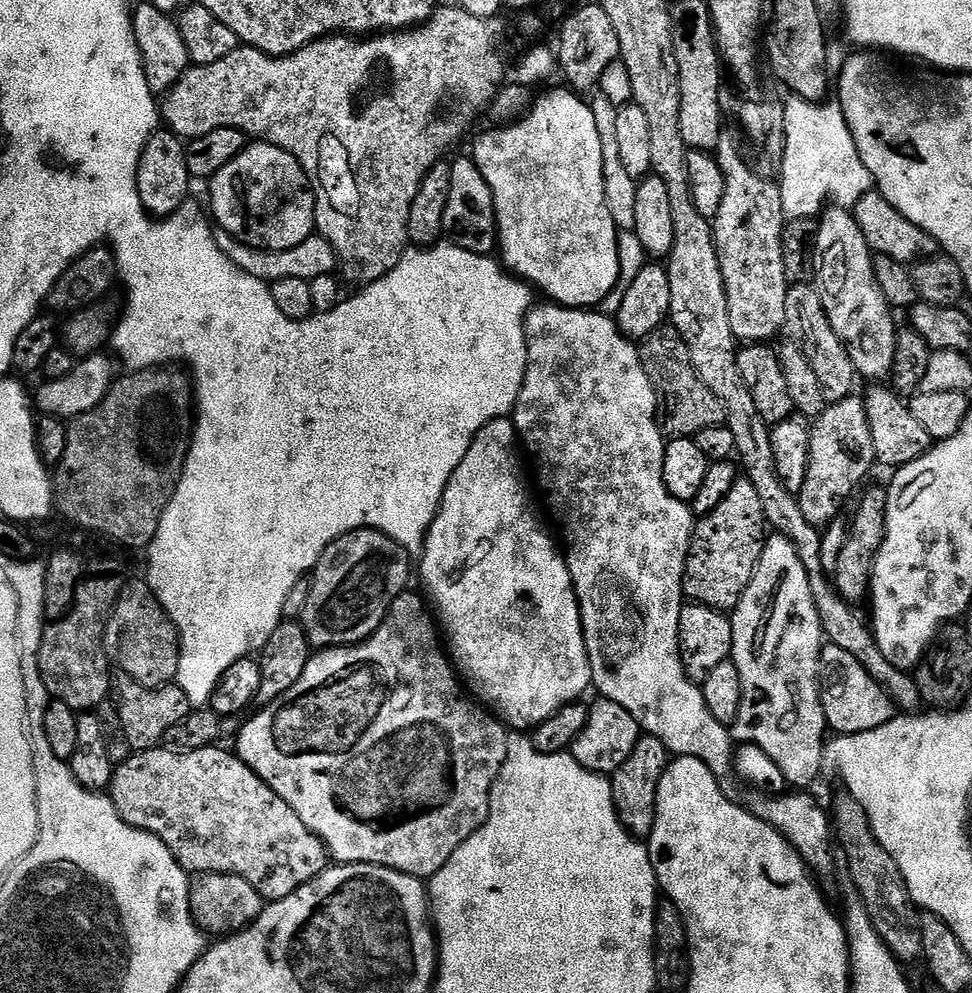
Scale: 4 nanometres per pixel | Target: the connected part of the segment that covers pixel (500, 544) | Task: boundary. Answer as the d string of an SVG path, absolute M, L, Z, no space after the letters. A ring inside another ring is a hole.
M511 419L492 420L478 430L470 450L466 450L466 458L454 470L450 482L444 491L440 510L434 522L428 528L428 537L424 539L424 550L419 557L420 580L424 583L423 591L434 609L435 619L442 629L446 641L446 651L456 669L459 679L466 685L469 693L476 692L475 699L498 714L509 729L531 730L546 718L553 716L562 706L575 704L581 699L584 691L592 688L592 667L588 661L588 651L584 645L584 627L580 621L580 603L576 600L576 591L572 588L570 572L561 549L540 529L532 508L528 505L528 496L524 493L524 480L520 477L520 460L516 457L518 437L516 425Z

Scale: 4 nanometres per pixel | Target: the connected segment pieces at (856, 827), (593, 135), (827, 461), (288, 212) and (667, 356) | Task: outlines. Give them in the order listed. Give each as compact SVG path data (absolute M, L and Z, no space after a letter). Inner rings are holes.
M841 794L836 800L834 836L839 847L840 844L844 847L844 856L848 859L848 872L852 875L852 884L856 887L865 910L868 911L867 919L874 931L880 935L885 947L891 950L893 957L901 965L919 961L922 956L922 934L918 909L910 902L908 887L902 878L900 867L874 838L870 822L862 806L853 796Z
M559 86L553 92L545 96L537 95L531 108L524 115L523 120L507 126L489 127L489 132L484 132L476 140L476 145L470 149L472 161L482 172L482 178L486 178L486 186L490 186L490 194L494 198L494 210L496 211L496 230L498 233L498 252L502 257L502 263L507 271L515 274L519 279L527 282L533 289L545 292L549 301L555 302L565 308L578 308L592 310L600 304L616 288L616 282L622 278L622 265L620 263L620 249L622 240L619 240L618 229L614 218L608 209L604 194L604 163L602 162L602 138L598 138L598 125L594 123L592 105L587 99L578 99L575 91L567 87Z
M853 394L836 404L828 404L825 412L811 425L806 482L798 493L798 499L802 514L806 514L814 526L831 525L840 512L840 503L865 483L863 480L867 478L868 471L876 464L868 410L865 401L861 397L859 400L858 396Z
M263 142L249 143L210 181L215 223L236 240L264 252L290 250L316 232L316 198L304 167L286 150Z
M665 326L654 330L639 345L640 361L656 391L660 431L668 438L694 438L702 430L724 424L724 404L698 378L690 362L688 348L676 329Z

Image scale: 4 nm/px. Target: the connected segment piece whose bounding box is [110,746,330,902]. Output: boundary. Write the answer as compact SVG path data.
M157 746L149 748L146 752L136 752L129 755L128 759L119 765L112 774L110 795L114 806L118 810L118 814L131 828L141 828L147 835L157 836L171 850L172 857L180 863L180 867L185 872L189 874L221 872L227 876L234 875L238 878L246 878L246 882L250 882L250 886L254 886L254 890L258 890L258 894L263 896L265 901L271 902L286 898L290 894L294 894L294 890L306 886L306 882L323 874L324 869L329 867L330 853L324 843L305 826L302 818L298 818L298 814L294 814L294 810L290 810L290 806L286 806L286 802L282 802L282 798L278 798L278 794L274 794L274 790L270 790L270 786L266 782L262 782L262 778L258 778L258 774L253 773L250 766L246 766L246 762L242 762L235 751L228 749L227 752L226 749L220 747L213 746L194 750L194 754L174 754L163 746Z

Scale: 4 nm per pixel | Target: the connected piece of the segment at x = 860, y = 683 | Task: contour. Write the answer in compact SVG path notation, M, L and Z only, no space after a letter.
M829 643L820 651L820 701L823 703L824 717L827 718L829 729L837 735L865 733L866 730L874 730L878 726L885 725L896 716L895 704L885 693L884 688L866 673L862 664L856 658L851 657L846 650Z

